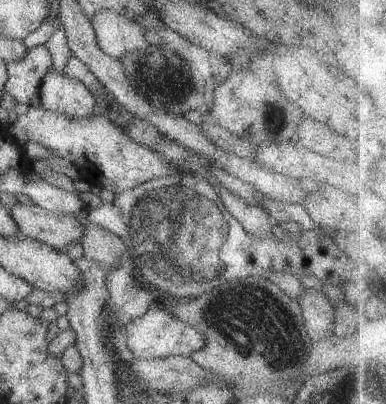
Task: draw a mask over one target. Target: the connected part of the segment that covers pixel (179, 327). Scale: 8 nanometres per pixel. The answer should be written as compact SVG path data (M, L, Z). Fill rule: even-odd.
M150 306L141 316L129 320L125 325L126 345L134 359L189 357L205 346L205 338L185 321L173 318L163 306Z

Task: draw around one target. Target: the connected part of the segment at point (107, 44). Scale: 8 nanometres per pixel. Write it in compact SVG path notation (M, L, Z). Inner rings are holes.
M97 10L90 18L97 46L115 60L147 48L145 30L133 19L112 10Z

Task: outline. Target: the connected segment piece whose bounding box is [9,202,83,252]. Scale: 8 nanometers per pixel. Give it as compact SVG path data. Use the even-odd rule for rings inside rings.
M16 202L11 207L9 216L19 233L37 242L44 242L57 251L65 252L68 244L81 240L83 224L74 215L47 211L30 202L23 205Z

